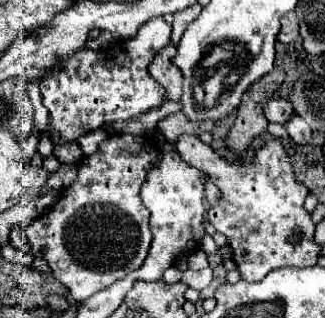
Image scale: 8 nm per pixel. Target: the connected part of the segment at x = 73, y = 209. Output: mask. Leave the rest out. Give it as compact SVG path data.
M131 134L109 138L101 142L95 154L85 156L79 162L79 174L75 182L61 192L57 204L25 228L25 238L33 248L33 256L41 256L43 260L47 260L53 278L67 286L73 300L87 300L95 292L111 286L115 280L123 278L127 272L137 270L143 264L151 246L151 230L149 210L141 204L139 190L153 164L157 164L157 148L153 148L153 140Z

